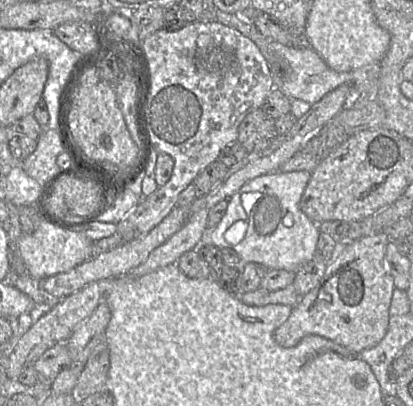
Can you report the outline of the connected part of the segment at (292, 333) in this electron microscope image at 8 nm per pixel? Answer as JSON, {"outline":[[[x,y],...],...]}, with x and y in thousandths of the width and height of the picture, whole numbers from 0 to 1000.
{"outline":[[[930,574],[862,584],[826,601],[818,621],[792,648],[775,695],[726,734],[707,759],[700,783],[663,818],[663,835],[688,857],[717,852],[743,825],[770,825],[872,869],[908,855],[935,825],[942,800],[942,759],[954,714],[954,690],[932,645],[932,621],[944,589]]]}

